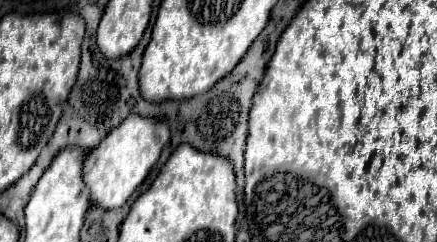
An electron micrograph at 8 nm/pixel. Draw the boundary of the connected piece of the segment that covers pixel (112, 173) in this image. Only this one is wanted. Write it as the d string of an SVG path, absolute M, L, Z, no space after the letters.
M129 115L93 151L89 151L85 159L83 183L91 191L91 201L101 209L119 209L145 181L167 141L169 141L167 123L151 117Z

